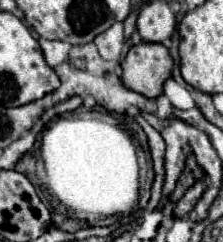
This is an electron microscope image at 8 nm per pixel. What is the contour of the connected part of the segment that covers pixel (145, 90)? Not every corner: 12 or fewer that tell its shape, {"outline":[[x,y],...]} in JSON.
{"outline":[[140,42],[122,60],[122,82],[156,98],[170,78],[164,44]]}

